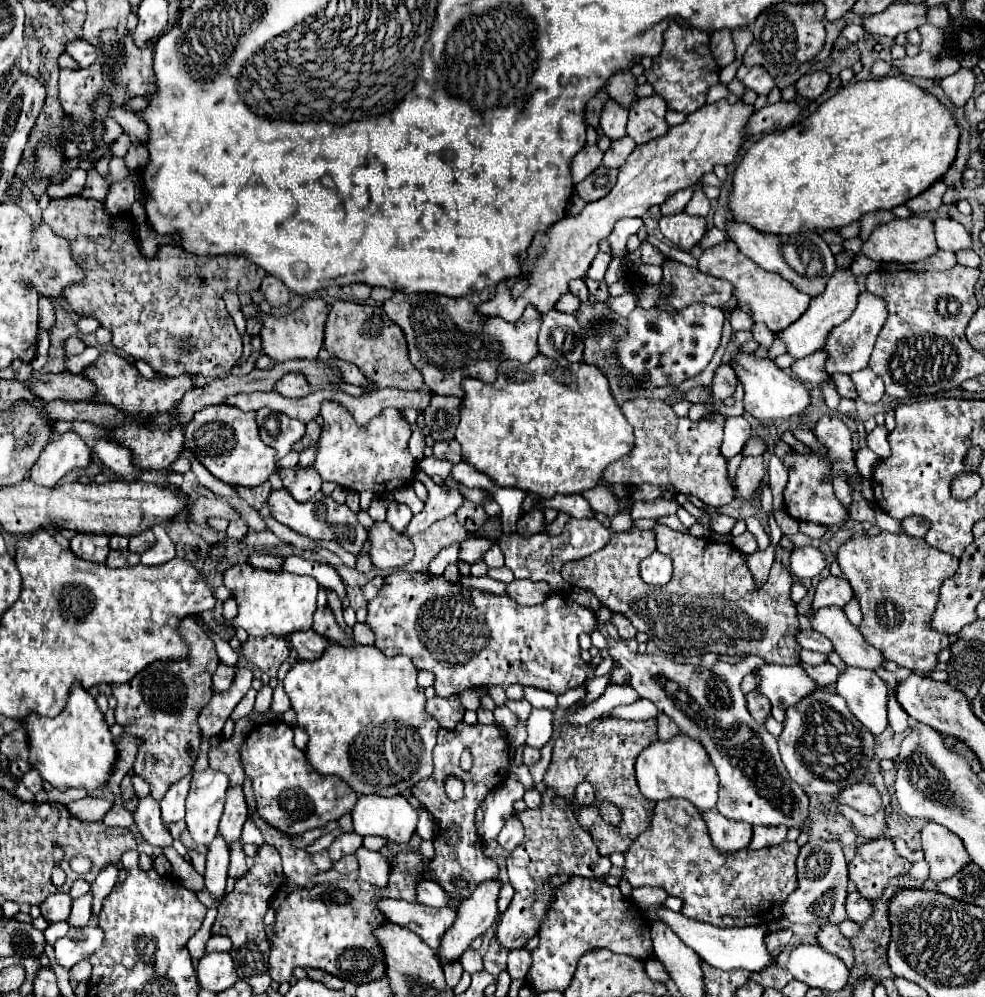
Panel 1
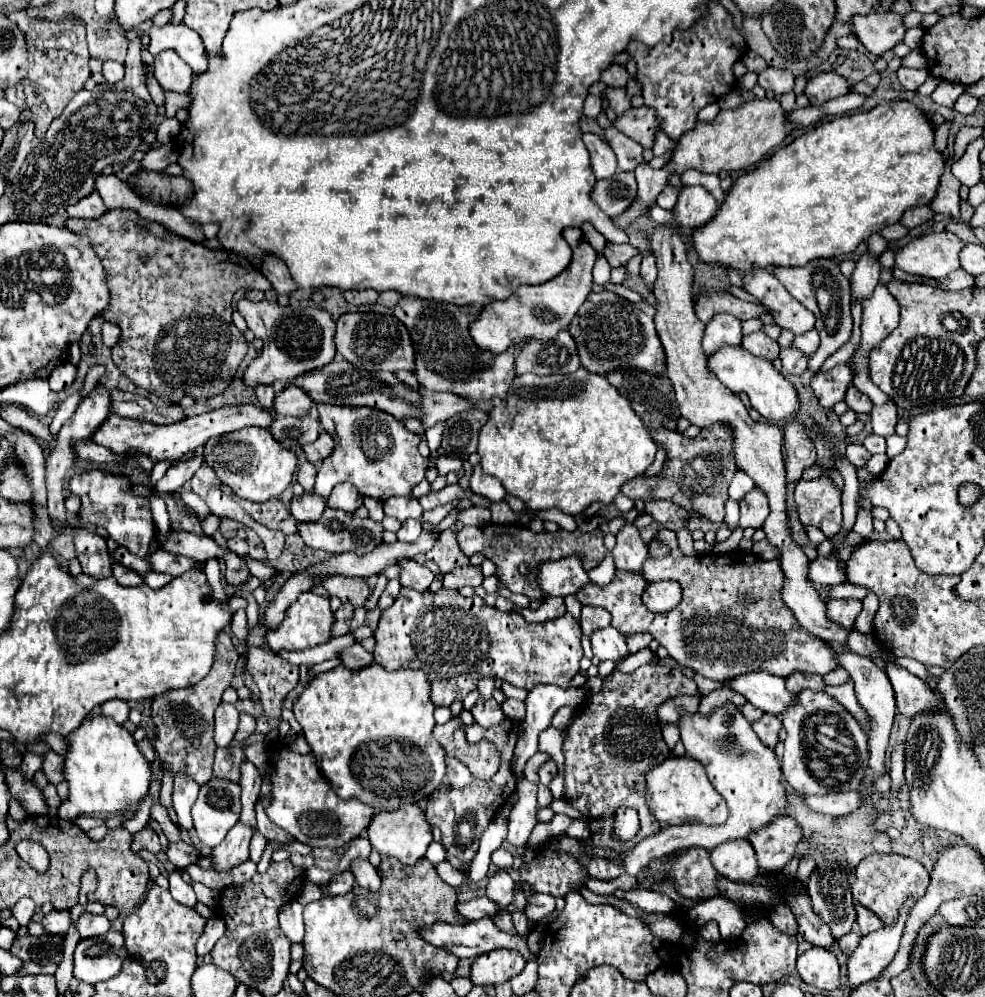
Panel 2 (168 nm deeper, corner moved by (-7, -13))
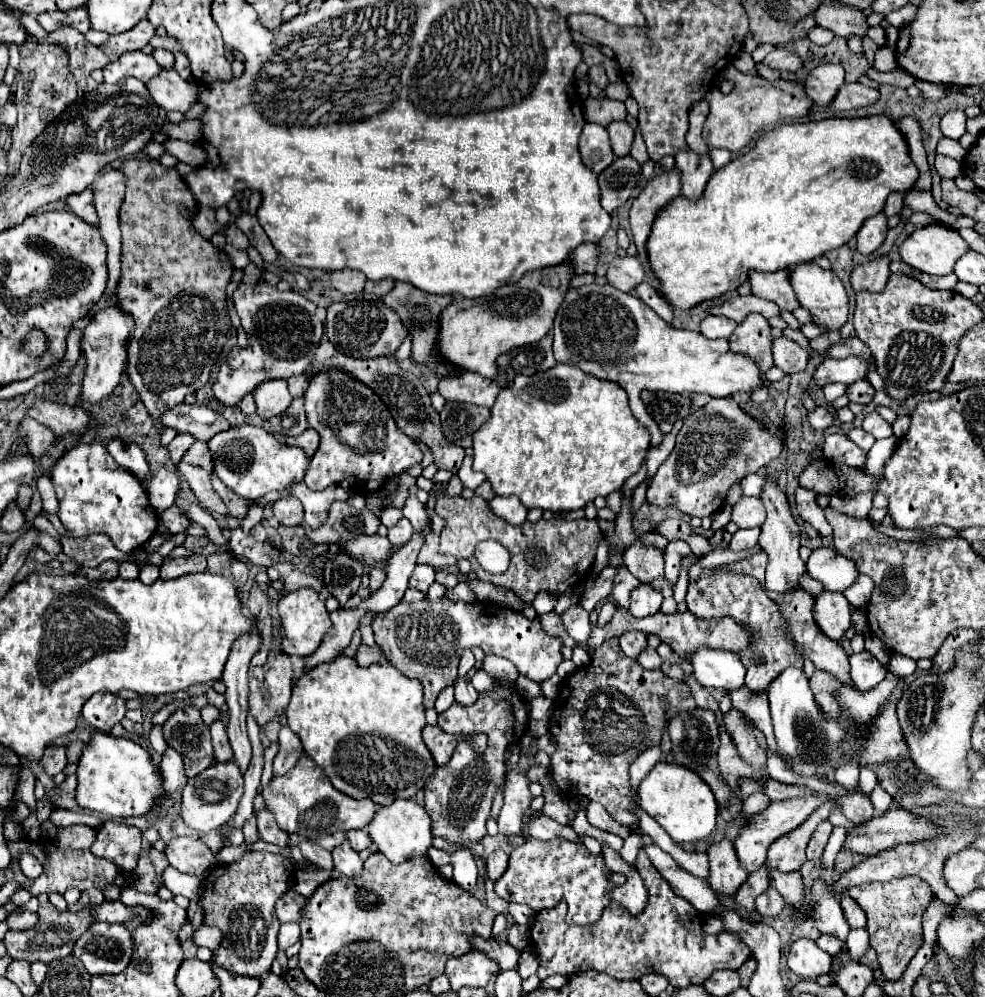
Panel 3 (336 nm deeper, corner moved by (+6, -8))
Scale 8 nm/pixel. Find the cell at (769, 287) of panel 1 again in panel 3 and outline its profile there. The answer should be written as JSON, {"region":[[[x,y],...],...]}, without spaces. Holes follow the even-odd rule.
{"region":[[[751,270],[749,284],[751,284],[751,292],[755,296],[775,302],[779,306],[779,310],[793,312],[795,308],[799,308],[795,292],[791,290],[791,284],[787,282],[787,270],[777,270],[771,274]]]}

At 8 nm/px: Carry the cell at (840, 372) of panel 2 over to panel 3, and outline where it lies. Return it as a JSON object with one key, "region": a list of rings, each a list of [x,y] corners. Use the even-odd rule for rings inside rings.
{"region":[[[849,356],[843,360],[837,358],[825,358],[821,366],[815,370],[813,380],[817,386],[825,386],[831,382],[841,382],[841,384],[851,384],[861,378],[865,378],[867,372],[867,362],[859,356]]]}

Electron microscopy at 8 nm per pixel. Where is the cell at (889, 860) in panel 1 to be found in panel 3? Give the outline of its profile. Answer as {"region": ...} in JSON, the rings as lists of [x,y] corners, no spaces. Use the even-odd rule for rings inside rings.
{"region":[[[905,876],[889,882],[851,886],[847,892],[867,914],[869,942],[871,942],[871,948],[877,952],[877,958],[881,962],[881,972],[889,980],[899,980],[909,960],[915,956],[917,948],[923,942],[921,914],[925,912],[927,904],[933,898],[931,888],[919,876]]]}

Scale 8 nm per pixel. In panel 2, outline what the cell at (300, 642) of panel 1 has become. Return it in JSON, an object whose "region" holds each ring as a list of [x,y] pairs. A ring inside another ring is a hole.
{"region":[[[354,643],[346,651],[342,651],[340,659],[342,659],[342,665],[348,667],[348,669],[350,667],[352,669],[362,669],[362,667],[368,667],[368,665],[374,663],[374,655],[368,653],[360,643]]]}

